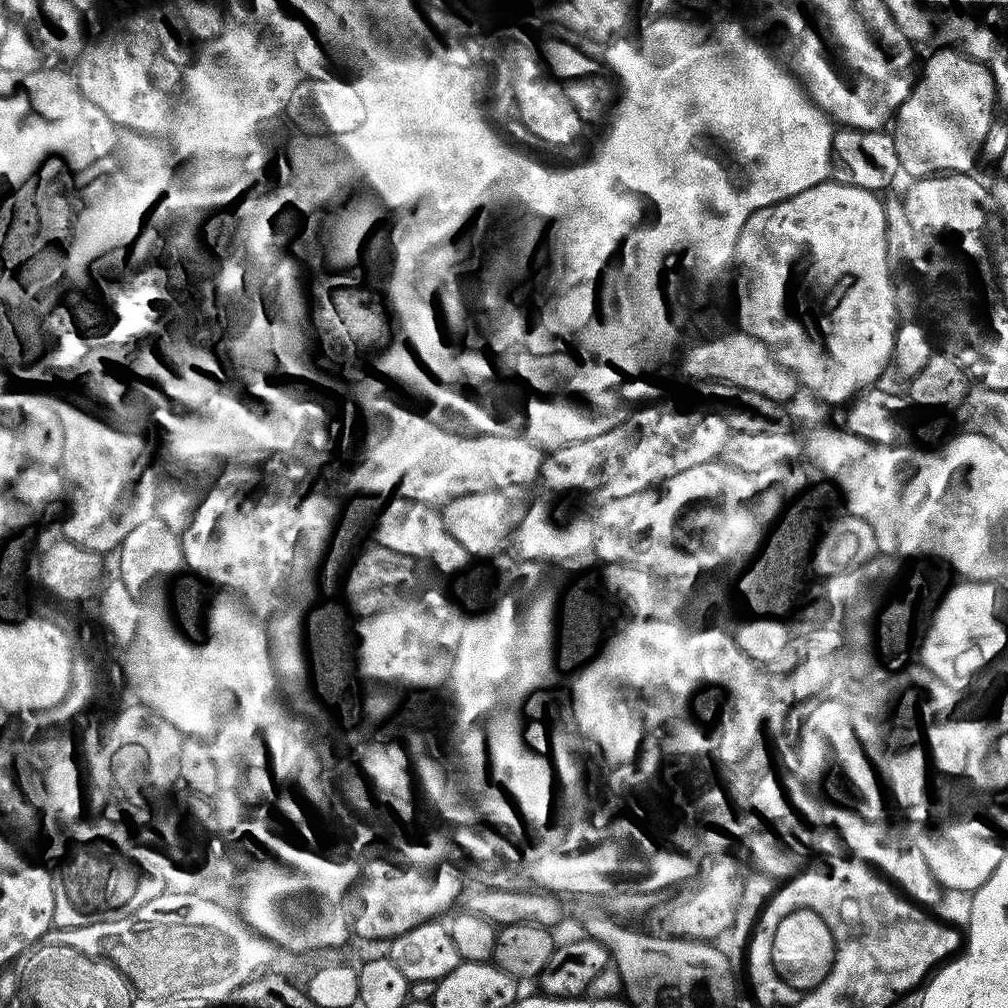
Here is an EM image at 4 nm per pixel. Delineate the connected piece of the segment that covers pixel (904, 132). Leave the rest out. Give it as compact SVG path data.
M955 51L931 53L916 87L895 117L894 146L898 146L898 162L905 177L971 173L980 160L980 147L998 109L993 69L963 51Z

